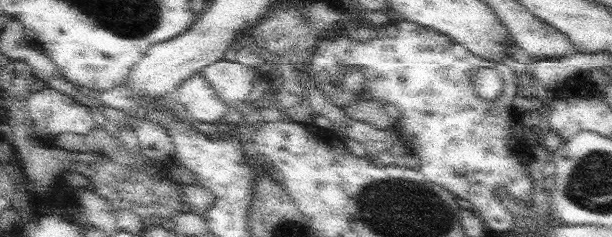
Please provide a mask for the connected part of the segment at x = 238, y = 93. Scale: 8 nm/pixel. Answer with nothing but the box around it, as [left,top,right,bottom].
[204,60,256,109]

